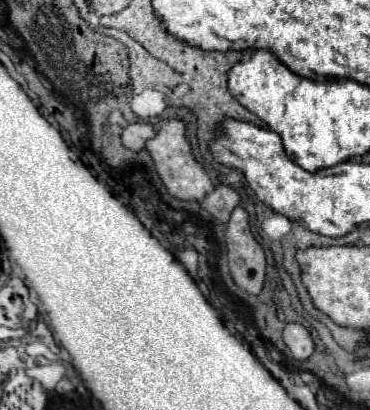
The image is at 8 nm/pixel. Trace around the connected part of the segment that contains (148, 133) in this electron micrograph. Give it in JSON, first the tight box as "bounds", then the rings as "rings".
{"bounds":[121,121,157,151],"rings":[[[135,121],[135,123],[129,123],[121,135],[121,143],[131,149],[131,151],[141,151],[145,147],[145,143],[149,139],[153,139],[157,135],[157,131],[153,129],[151,123],[141,123],[141,121]]]}

